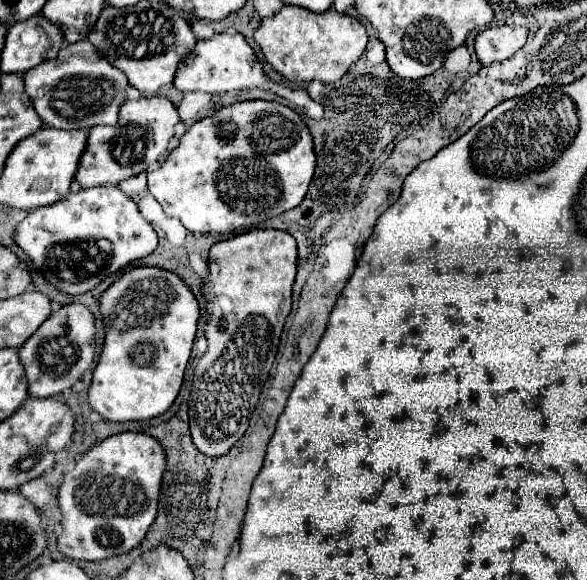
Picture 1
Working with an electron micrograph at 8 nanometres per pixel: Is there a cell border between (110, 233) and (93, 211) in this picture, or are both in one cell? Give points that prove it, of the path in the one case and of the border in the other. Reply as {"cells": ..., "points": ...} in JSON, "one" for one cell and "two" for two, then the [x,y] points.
{"cells":"one","points":[[101,221]]}

